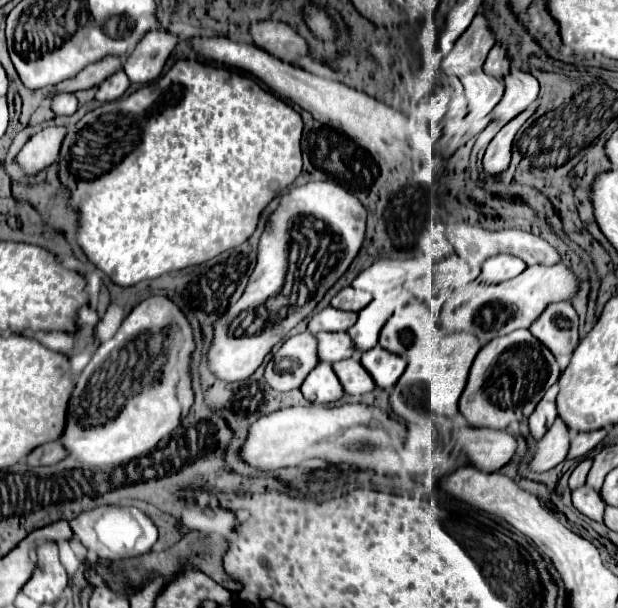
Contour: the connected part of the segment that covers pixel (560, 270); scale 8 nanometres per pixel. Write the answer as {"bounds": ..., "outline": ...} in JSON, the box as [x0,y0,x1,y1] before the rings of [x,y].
{"bounds":[441,264,579,344],"outline":[[[553,264],[553,266],[529,266],[521,276],[501,282],[501,284],[483,284],[479,292],[467,300],[457,302],[449,300],[445,302],[441,310],[441,330],[457,330],[457,332],[471,332],[475,334],[483,344],[491,342],[493,338],[507,336],[513,330],[529,328],[549,304],[571,300],[579,292],[579,276],[565,264]]]}

